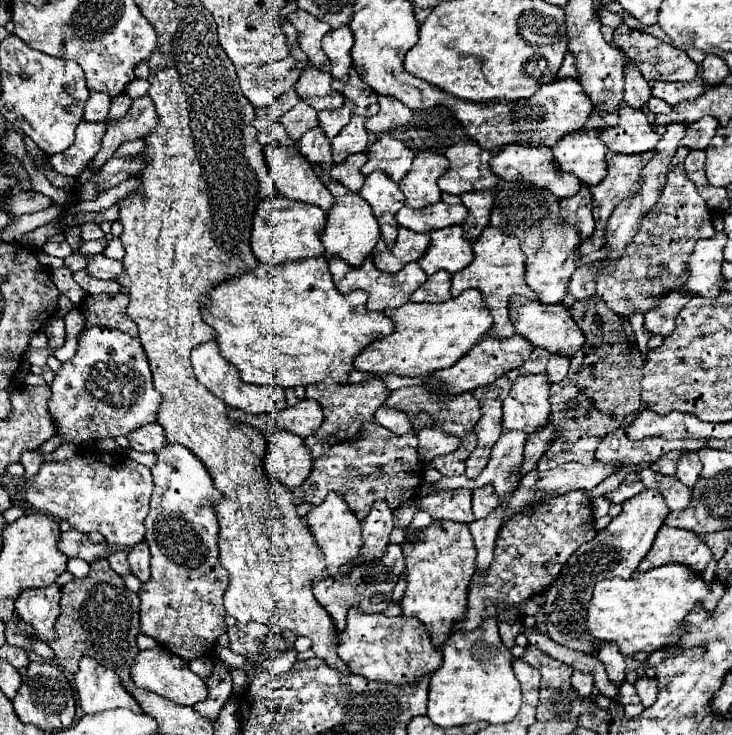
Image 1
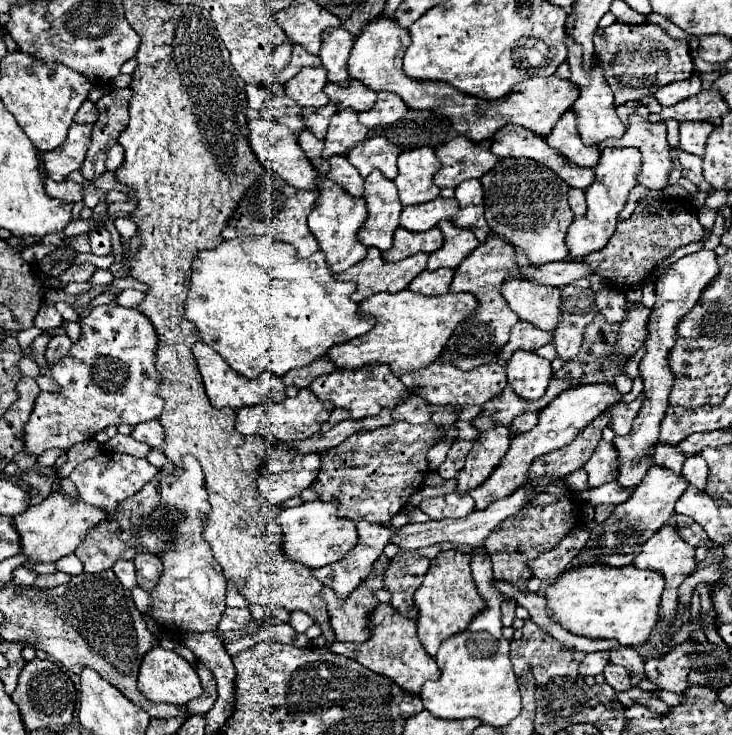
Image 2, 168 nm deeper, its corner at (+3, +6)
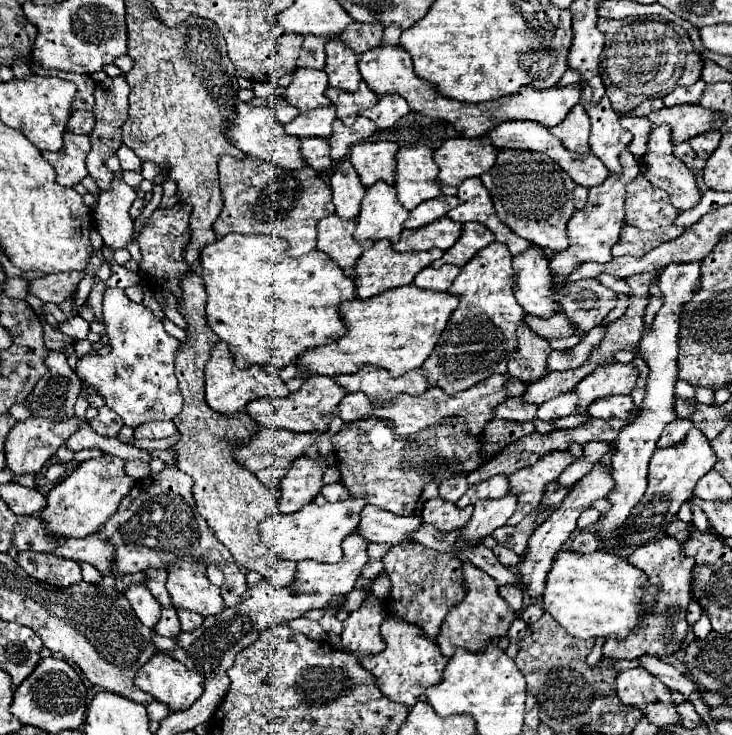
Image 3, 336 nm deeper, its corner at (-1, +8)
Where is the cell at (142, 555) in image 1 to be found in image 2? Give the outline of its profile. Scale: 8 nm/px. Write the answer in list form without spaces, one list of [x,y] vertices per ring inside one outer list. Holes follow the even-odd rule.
[[[138,554],[134,558],[134,564],[136,564],[136,574],[138,574],[138,586],[144,588],[146,592],[152,592],[162,572],[160,560],[156,560],[156,556],[150,556],[150,554]]]

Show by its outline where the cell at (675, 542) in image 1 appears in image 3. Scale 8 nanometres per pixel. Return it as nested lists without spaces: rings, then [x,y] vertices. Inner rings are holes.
[[[662,536],[644,546],[638,546],[628,556],[628,562],[636,568],[642,568],[654,584],[662,584],[662,592],[656,598],[656,610],[652,612],[652,618],[648,618],[648,626],[644,626],[640,634],[630,634],[624,642],[616,642],[614,638],[608,638],[604,642],[602,654],[612,660],[634,660],[644,654],[658,656],[658,658],[674,654],[682,646],[684,636],[690,628],[686,622],[686,608],[692,600],[694,558],[688,558],[682,554],[682,544],[674,536]]]

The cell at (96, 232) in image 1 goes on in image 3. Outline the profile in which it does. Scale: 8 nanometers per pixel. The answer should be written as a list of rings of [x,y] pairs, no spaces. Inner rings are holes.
[[[72,270],[72,272],[58,272],[58,274],[48,274],[44,278],[36,278],[30,284],[30,292],[36,294],[42,302],[52,302],[52,304],[62,304],[68,300],[78,284],[82,282],[84,272]]]

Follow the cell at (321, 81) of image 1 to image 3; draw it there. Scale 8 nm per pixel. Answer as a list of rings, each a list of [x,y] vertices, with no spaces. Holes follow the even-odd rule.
[[[298,68],[292,74],[292,82],[284,92],[284,100],[296,106],[300,112],[328,106],[330,100],[324,94],[326,88],[328,88],[328,74],[324,70]]]

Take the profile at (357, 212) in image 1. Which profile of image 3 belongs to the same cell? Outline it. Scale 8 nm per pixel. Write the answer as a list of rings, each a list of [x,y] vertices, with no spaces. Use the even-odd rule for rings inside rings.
[[[336,214],[318,220],[318,250],[326,252],[330,260],[338,264],[344,272],[350,272],[360,254],[372,244],[372,242],[356,242],[352,238],[354,228],[356,228],[354,220],[340,218]]]

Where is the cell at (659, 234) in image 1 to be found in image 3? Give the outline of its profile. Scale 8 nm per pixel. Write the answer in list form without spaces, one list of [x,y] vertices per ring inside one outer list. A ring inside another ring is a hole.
[[[624,224],[624,226],[622,226],[622,232],[620,232],[620,240],[618,240],[616,246],[612,248],[612,254],[614,254],[614,256],[624,256],[624,254],[644,256],[644,254],[648,254],[650,250],[654,250],[656,246],[678,238],[684,230],[686,230],[686,228],[680,228],[680,226],[672,224],[672,226],[666,226],[664,230],[642,232],[642,230],[638,230],[638,228],[630,226],[630,224]]]

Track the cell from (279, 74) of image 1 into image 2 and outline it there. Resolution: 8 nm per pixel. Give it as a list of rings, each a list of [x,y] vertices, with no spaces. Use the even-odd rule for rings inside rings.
[[[294,44],[294,50],[292,50],[292,60],[290,60],[290,64],[288,64],[288,68],[284,70],[284,72],[280,72],[280,74],[276,74],[276,82],[280,82],[280,84],[284,84],[286,80],[290,80],[292,76],[296,76],[304,66],[322,66],[322,62],[320,62],[320,58],[318,56],[312,56],[310,52],[306,52],[306,48],[304,46],[300,46],[300,44]]]

